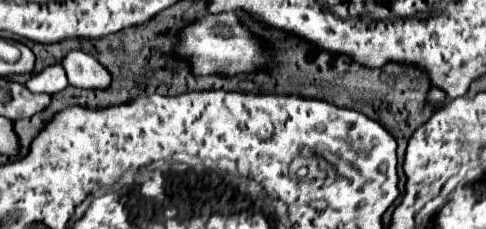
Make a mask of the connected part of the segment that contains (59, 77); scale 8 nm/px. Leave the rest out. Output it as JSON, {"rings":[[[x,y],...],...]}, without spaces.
{"rings":[[[50,65],[50,67],[44,67],[38,75],[30,77],[26,87],[34,93],[58,93],[62,89],[68,87],[68,79],[66,79],[66,73],[60,65]]]}

